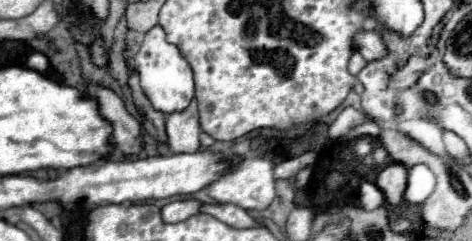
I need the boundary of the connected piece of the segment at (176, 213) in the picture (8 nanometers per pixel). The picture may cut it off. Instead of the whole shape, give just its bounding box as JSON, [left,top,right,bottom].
[162,199,198,223]

